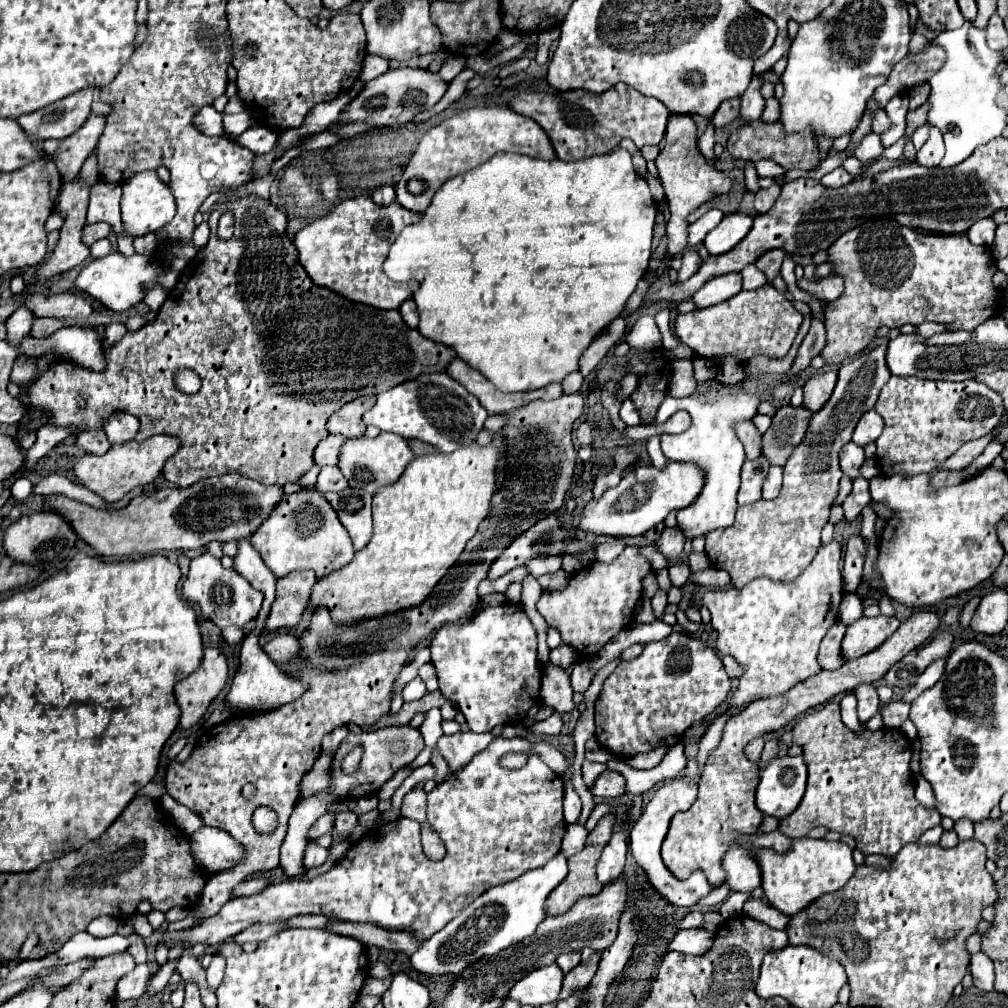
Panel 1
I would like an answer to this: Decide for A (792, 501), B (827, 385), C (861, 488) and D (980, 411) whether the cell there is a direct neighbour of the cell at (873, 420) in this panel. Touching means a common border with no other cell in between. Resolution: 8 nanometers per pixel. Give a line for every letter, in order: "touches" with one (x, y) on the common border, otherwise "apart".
A: touches (857, 422)
B: apart
C: apart
D: touches (883, 421)

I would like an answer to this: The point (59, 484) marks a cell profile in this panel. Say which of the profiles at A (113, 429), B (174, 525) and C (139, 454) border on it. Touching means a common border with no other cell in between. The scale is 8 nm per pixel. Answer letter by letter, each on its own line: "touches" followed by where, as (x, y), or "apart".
A: apart
B: touches (77, 499)
C: touches (92, 492)

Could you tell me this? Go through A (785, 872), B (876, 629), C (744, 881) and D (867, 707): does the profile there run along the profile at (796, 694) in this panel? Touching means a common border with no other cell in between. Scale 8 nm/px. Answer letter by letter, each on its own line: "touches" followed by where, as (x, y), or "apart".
A: touches (736, 833)
B: touches (877, 646)
C: touches (722, 866)
D: touches (865, 684)

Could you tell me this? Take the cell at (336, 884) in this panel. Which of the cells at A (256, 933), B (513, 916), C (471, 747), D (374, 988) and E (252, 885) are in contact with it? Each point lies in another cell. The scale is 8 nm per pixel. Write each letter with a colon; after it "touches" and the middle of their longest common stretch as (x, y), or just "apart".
A: touches (260, 922)
B: touches (487, 889)
C: touches (473, 756)
D: apart
E: touches (252, 895)

